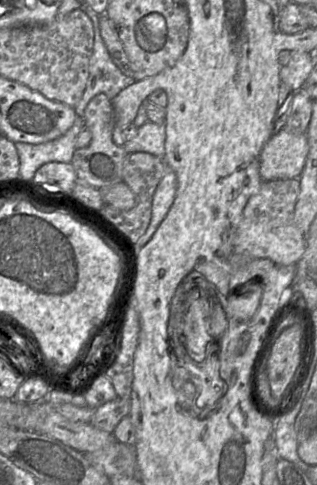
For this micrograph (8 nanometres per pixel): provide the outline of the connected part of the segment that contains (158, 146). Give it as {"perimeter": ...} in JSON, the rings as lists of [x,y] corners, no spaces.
{"perimeter":[[[147,121],[138,128],[137,135],[123,145],[123,149],[127,154],[145,152],[158,158],[164,158],[165,140],[165,125]]]}

